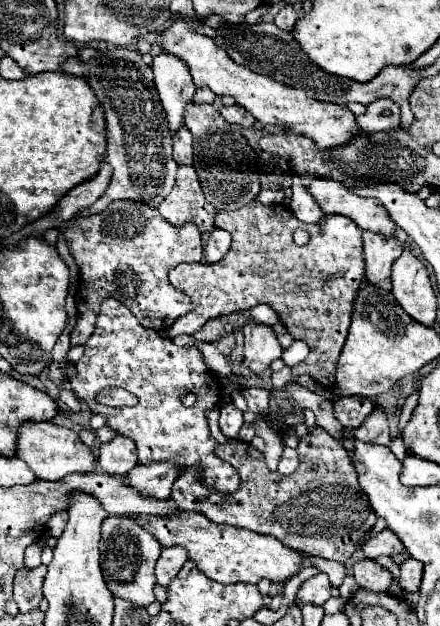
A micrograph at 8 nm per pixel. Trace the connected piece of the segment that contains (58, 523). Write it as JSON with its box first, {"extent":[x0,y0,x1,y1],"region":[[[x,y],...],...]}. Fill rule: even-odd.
{"extent":[48,513,68,539],"region":[[[56,513],[56,517],[52,517],[48,523],[48,533],[58,539],[62,535],[66,523],[68,523],[68,513]]]}

